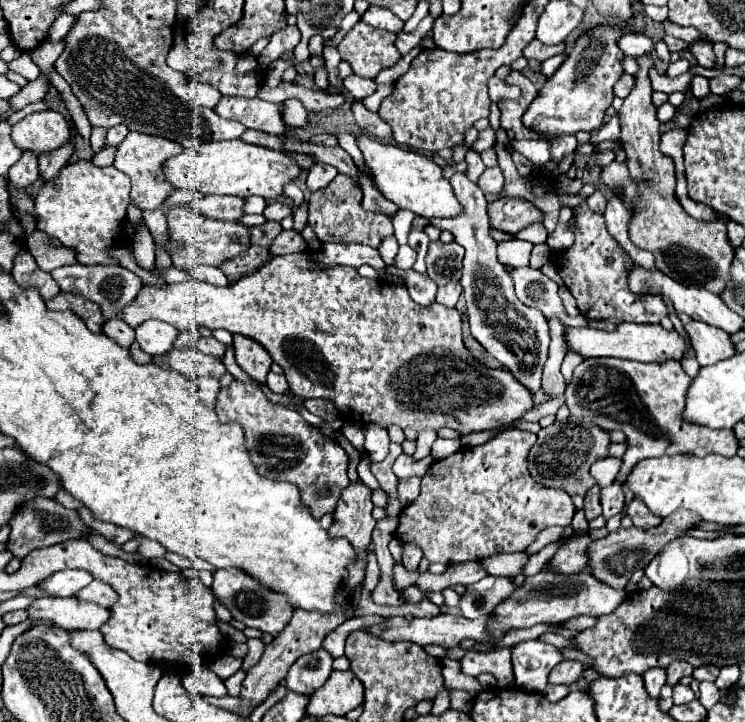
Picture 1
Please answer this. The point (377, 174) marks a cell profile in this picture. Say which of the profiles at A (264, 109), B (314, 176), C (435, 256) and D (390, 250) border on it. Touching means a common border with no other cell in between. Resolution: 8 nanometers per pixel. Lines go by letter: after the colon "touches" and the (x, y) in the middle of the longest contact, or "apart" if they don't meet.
A: apart
B: apart
C: apart
D: apart

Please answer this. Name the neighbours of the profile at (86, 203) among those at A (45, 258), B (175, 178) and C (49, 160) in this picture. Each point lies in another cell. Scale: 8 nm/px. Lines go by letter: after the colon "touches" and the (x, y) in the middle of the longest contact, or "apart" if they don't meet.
A: touches (72, 250)
B: apart
C: touches (58, 175)

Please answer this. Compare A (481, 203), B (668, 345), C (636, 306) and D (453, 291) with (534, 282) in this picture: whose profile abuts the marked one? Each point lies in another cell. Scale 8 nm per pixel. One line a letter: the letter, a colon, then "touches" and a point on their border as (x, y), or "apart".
A: touches (519, 299)
B: touches (578, 327)
C: touches (583, 315)
D: apart

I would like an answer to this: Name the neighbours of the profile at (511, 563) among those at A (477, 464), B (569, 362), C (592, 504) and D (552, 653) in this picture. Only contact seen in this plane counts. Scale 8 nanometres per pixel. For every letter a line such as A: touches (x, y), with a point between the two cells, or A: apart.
A: touches (502, 552)
B: apart
C: apart
D: apart

